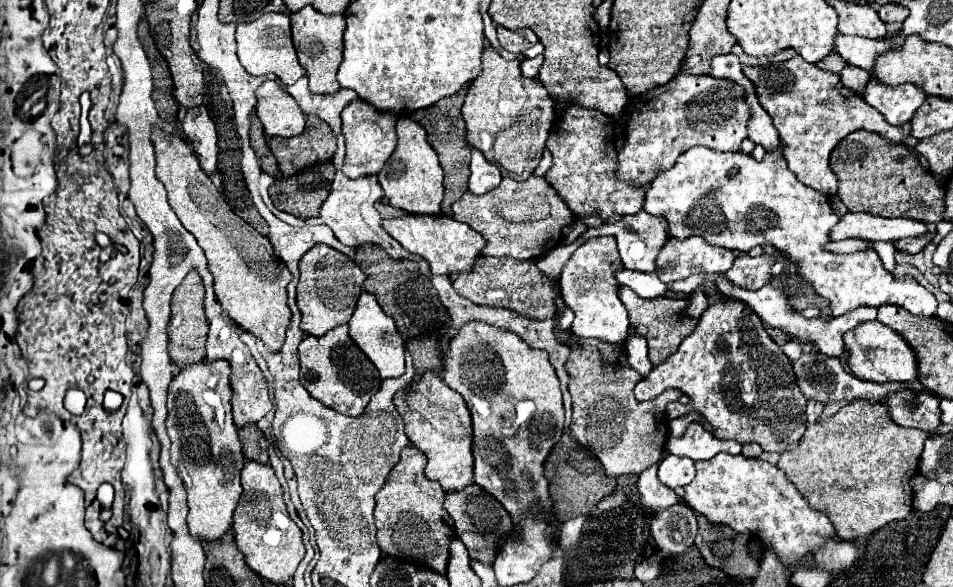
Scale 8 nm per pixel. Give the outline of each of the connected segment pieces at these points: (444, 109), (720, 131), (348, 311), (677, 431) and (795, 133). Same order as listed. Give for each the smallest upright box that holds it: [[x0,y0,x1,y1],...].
[[412,82,470,217],[616,72,748,186],[298,244,366,336],[668,412,702,438],[742,56,910,196]]

